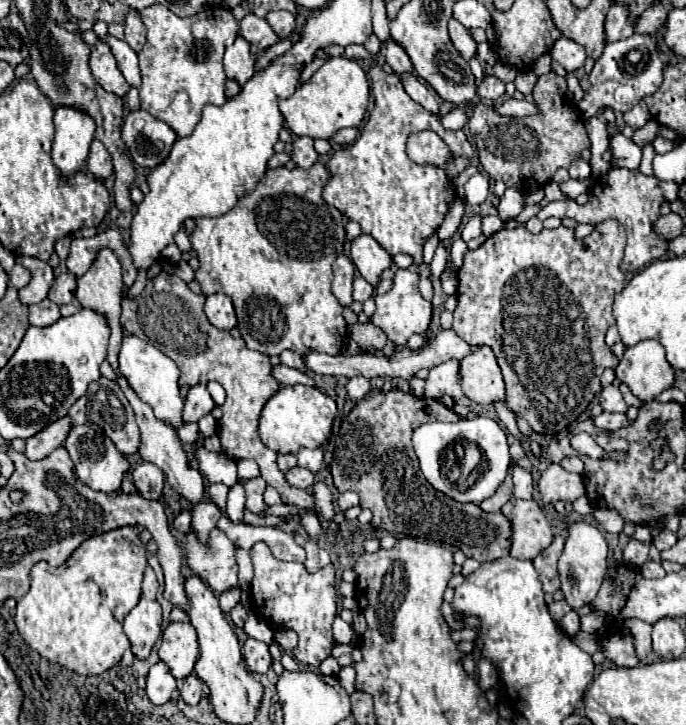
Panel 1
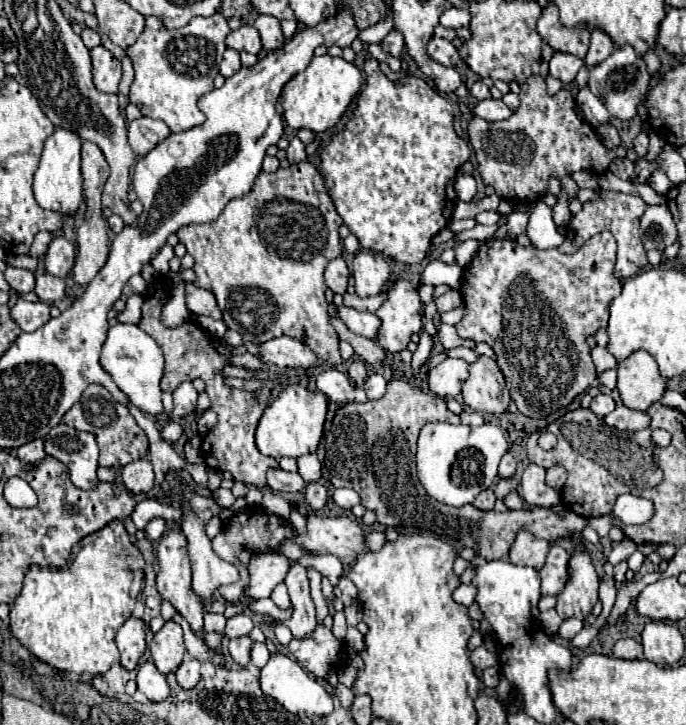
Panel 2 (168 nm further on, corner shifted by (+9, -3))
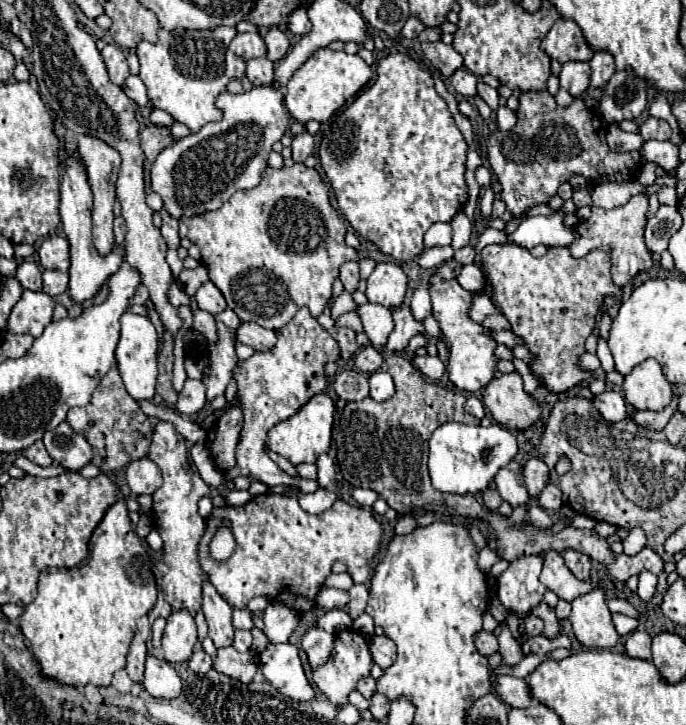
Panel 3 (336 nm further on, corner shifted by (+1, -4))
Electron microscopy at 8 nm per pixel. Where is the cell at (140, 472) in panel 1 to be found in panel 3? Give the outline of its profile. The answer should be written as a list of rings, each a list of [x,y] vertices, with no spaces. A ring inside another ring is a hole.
[[[147,457],[129,463],[127,483],[135,495],[153,495],[161,487],[161,469]]]

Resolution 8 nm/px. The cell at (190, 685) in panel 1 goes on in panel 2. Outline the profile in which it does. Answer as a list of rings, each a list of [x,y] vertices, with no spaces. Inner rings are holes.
[[[189,658],[189,660],[183,660],[181,662],[181,666],[177,668],[177,682],[179,682],[179,686],[181,688],[193,688],[197,682],[199,682],[199,678],[201,678],[201,662],[199,660],[195,660],[195,658]]]

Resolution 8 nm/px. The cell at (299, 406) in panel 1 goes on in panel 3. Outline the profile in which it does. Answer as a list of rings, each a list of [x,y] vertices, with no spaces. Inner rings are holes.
[[[319,393],[313,395],[295,415],[289,419],[273,425],[267,433],[267,447],[283,457],[287,457],[293,465],[297,463],[315,463],[321,453],[327,453],[330,449],[333,427],[333,413],[335,405],[329,395]]]

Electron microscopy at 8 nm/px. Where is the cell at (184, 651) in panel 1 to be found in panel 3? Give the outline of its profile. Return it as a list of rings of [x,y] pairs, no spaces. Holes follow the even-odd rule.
[[[173,611],[167,617],[163,633],[163,659],[169,663],[185,663],[197,643],[195,619],[189,611]]]

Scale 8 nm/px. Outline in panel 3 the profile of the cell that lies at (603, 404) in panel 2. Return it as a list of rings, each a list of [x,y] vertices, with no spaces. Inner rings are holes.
[[[605,391],[601,395],[597,395],[593,399],[595,409],[603,415],[605,421],[615,423],[615,421],[623,421],[627,419],[627,407],[625,407],[625,399],[621,393],[617,391]]]

